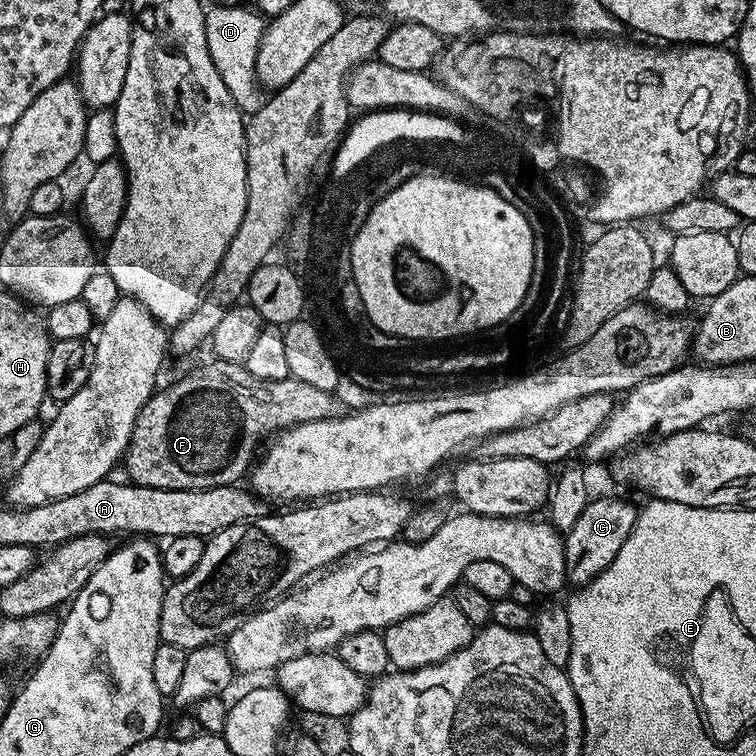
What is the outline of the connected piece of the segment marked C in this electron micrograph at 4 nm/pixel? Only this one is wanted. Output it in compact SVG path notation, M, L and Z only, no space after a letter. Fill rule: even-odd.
M600 496L589 499L582 514L564 536L564 557L566 558L566 581L573 589L584 587L596 577L599 572L606 570L610 562L622 550L622 542L634 530L637 505L628 500L619 500L616 496Z

